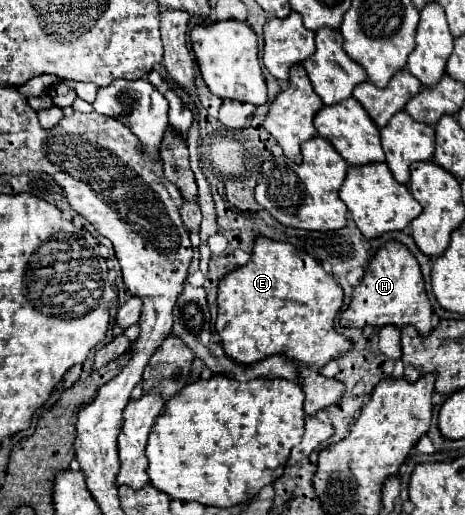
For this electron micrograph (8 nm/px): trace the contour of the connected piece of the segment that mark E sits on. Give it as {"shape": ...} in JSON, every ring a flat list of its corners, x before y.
{"shape":[[259,237,255,241,251,261,227,273,219,281,219,297,217,297,219,315,215,329,221,337,225,353,241,365,251,365,269,355,285,353,295,361,323,367,329,361,337,359,341,353,353,349,353,343,345,335,341,335,333,325,335,315,341,309,341,301,343,301,341,285,333,279,333,275,325,273,319,261,315,261,311,255,289,243,279,243,267,237]]}

